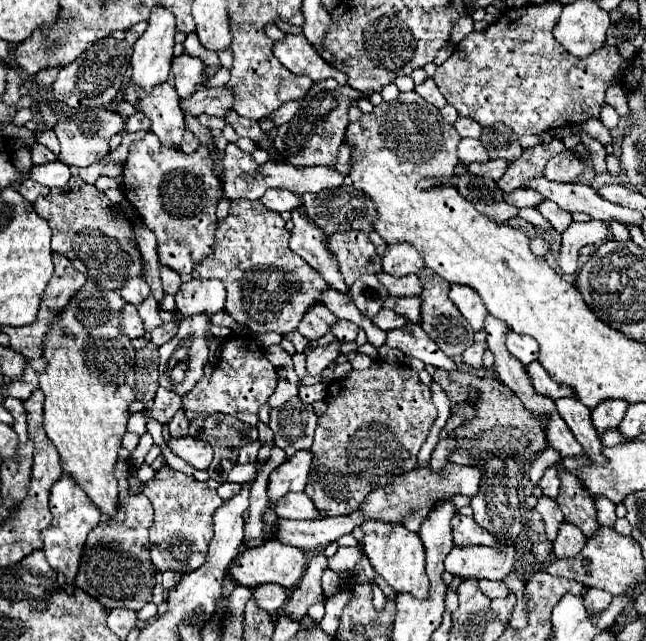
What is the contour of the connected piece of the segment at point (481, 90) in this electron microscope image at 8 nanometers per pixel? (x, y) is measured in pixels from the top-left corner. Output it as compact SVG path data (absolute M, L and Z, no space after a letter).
M561 2L507 8L501 12L497 22L489 24L487 30L471 32L457 44L453 56L437 68L433 80L445 100L455 106L459 116L473 118L481 126L503 122L511 126L517 136L543 134L553 128L581 124L587 118L599 118L599 112L605 104L603 92L607 90L607 86L611 86L615 74L621 72L623 58L615 46L603 46L587 58L575 58L565 48L561 48L561 44L553 36L553 28L559 20L561 8Z

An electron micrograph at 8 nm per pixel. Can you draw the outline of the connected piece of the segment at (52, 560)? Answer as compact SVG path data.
M61 474L61 478L51 488L49 510L53 514L53 520L51 520L49 528L41 534L43 552L47 556L47 562L55 570L61 570L65 574L67 582L73 584L73 580L77 576L77 568L79 568L79 560L81 560L81 554L83 554L83 546L85 546L87 534L97 526L101 512L95 508L95 504L83 492L83 488L67 474Z

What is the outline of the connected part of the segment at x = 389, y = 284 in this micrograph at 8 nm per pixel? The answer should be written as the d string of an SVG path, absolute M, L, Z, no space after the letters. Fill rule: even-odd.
M381 272L377 276L383 286L389 290L391 296L419 296L423 292L423 284L419 280L419 276L405 276L405 278L395 278L395 276L387 276L385 272Z

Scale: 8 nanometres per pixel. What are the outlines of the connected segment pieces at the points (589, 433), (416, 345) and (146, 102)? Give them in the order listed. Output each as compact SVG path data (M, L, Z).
M559 398L559 400L555 400L555 406L557 406L557 412L561 414L561 418L571 428L577 442L583 446L585 454L593 462L601 464L603 462L603 456L601 456L603 444L591 424L591 410L575 398Z
M405 324L403 328L387 332L387 346L399 348L405 356L419 358L423 364L431 364L447 372L457 370L457 364L439 350L439 346L425 334L419 324Z
M127 82L123 100L139 108L139 112L143 112L151 120L151 132L157 134L163 146L179 146L185 132L185 118L179 108L179 94L171 84L157 84L149 94L139 92L137 100L137 84Z

